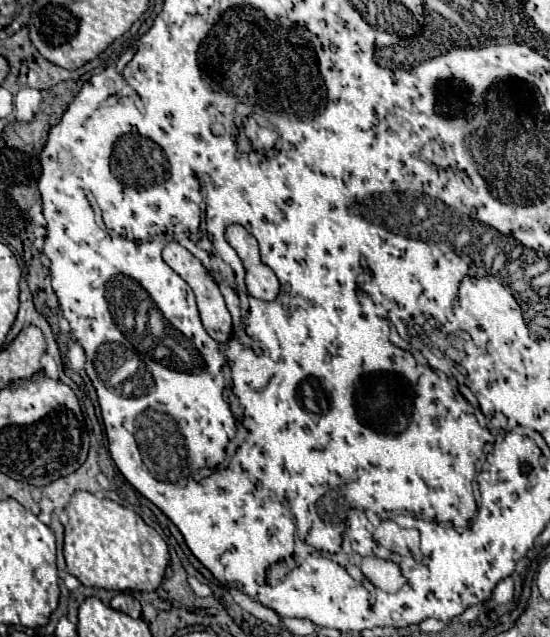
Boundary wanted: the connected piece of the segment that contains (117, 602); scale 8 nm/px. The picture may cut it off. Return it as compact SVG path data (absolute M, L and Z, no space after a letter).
M116 594L112 600L110 600L110 606L114 610L120 610L132 618L140 618L140 602L136 598L132 598L130 594Z

